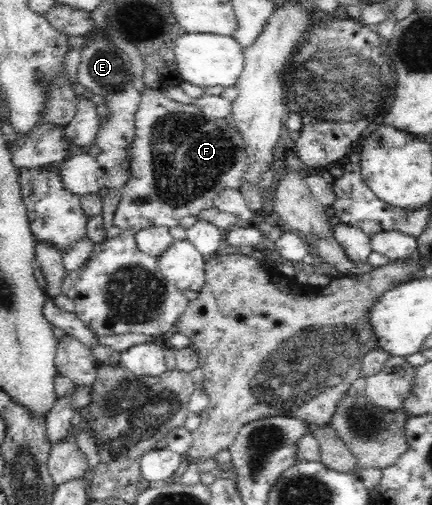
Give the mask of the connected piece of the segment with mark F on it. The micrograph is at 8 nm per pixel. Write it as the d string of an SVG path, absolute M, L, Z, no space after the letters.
M146 88L142 91L140 104L136 106L134 121L136 121L136 130L134 132L134 138L132 138L132 144L130 144L130 148L128 148L128 155L130 155L130 178L128 178L128 182L120 189L121 199L119 200L118 208L113 219L114 226L118 226L122 231L132 229L136 233L148 227L164 227L170 229L173 226L178 226L180 220L187 216L196 217L202 210L213 208L213 200L218 196L221 190L236 189L239 191L241 178L247 169L247 158L243 138L232 125L229 118L207 119L204 116L204 112L196 107L196 105L173 101L172 98L165 97L160 88Z

